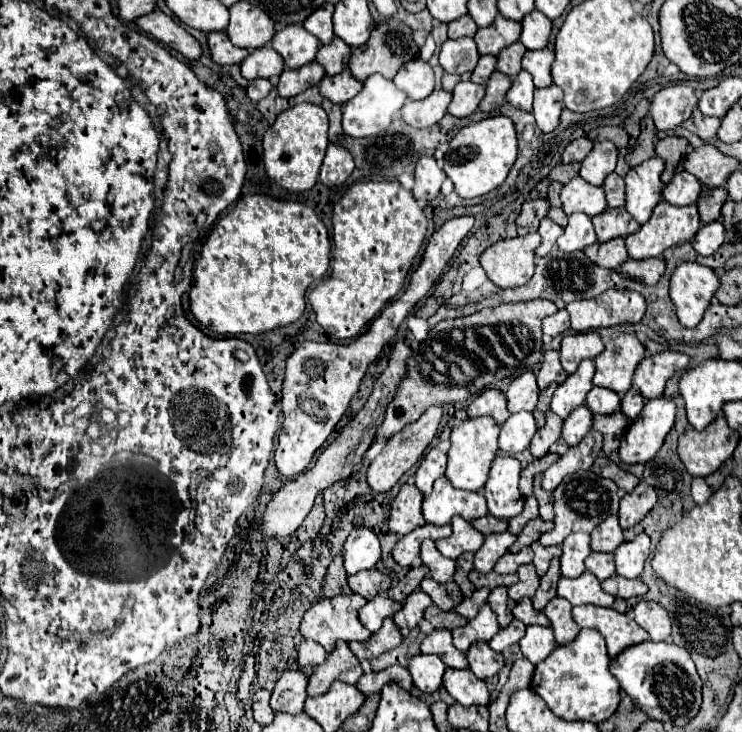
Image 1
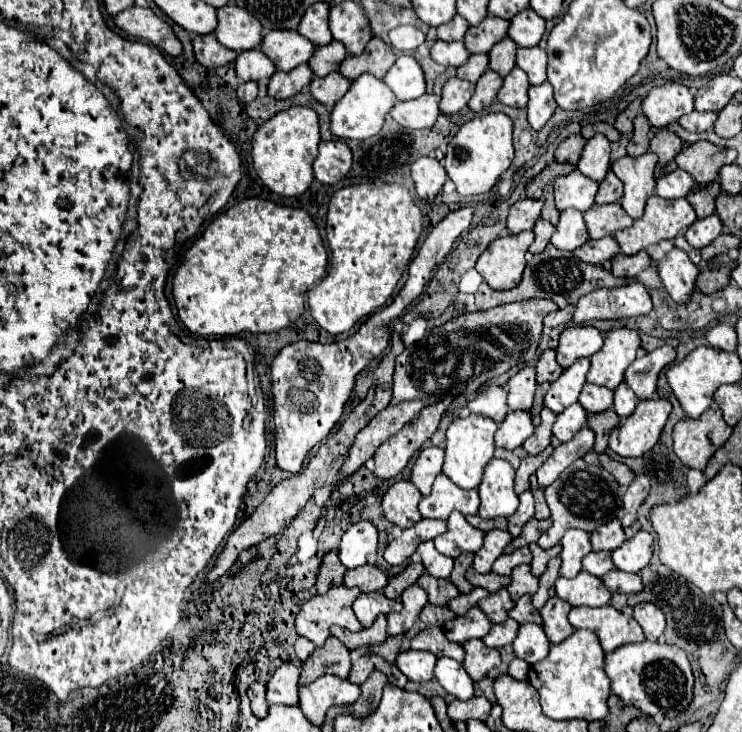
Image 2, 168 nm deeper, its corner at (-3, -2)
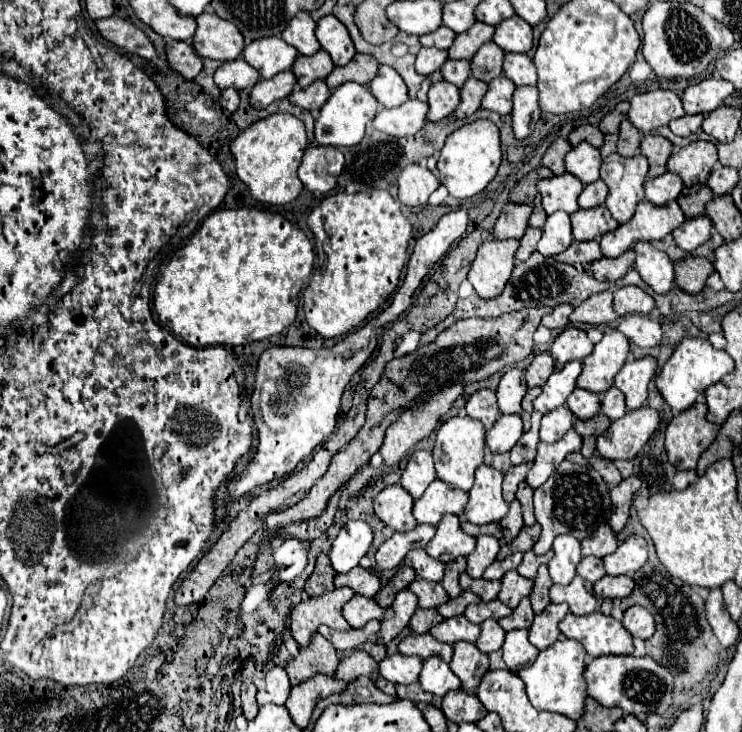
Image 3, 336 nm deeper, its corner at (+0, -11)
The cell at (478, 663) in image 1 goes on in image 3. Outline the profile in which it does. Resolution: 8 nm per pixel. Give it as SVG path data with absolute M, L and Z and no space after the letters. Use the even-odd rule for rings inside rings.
M460 640L458 644L452 644L452 648L454 648L454 656L450 660L450 668L460 678L462 690L472 692L480 684L482 676L488 672L490 660L472 642Z

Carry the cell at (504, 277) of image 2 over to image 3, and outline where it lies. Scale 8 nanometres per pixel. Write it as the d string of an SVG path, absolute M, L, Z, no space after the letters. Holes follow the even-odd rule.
M490 240L478 246L468 282L480 298L496 298L502 292L514 270L514 252L518 246L518 240Z

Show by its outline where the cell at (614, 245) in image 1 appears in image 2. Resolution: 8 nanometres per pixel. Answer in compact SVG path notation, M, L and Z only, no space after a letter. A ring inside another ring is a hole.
M603 237L603 239L589 239L583 247L575 249L573 251L577 259L585 261L585 263L591 263L591 265L599 265L599 263L605 263L605 261L611 261L613 255L619 255L621 249L617 247L617 241L613 237Z

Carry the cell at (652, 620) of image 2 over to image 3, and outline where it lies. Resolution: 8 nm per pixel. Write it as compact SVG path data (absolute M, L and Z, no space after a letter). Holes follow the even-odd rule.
M630 606L630 608L624 612L622 624L624 624L624 628L626 628L634 638L648 640L648 638L654 634L654 618L652 618L652 614L650 614L646 608L642 608L642 606Z

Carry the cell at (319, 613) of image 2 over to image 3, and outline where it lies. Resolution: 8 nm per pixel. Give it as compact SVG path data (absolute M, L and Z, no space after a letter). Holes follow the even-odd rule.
M336 588L322 596L302 600L290 612L290 632L300 646L310 644L310 636L320 624L334 630L350 630L350 624L342 616L342 606L354 596L350 588Z

